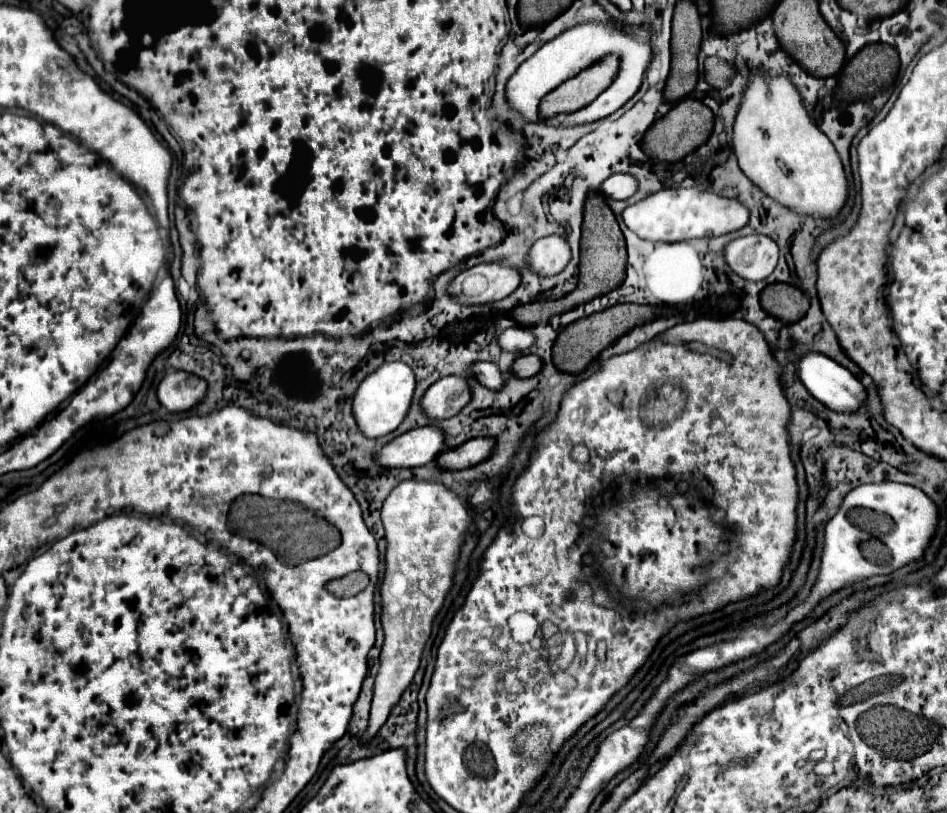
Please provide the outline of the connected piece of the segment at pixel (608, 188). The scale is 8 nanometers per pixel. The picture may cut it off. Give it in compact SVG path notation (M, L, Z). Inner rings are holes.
M615 173L609 179L603 181L599 191L611 199L627 199L637 191L637 181L631 175L625 173Z

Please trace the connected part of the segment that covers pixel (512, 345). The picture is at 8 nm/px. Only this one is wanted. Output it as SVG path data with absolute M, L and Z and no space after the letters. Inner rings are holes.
M509 327L509 329L501 331L497 341L499 341L499 347L503 351L521 353L521 351L529 349L535 343L535 337L527 327Z

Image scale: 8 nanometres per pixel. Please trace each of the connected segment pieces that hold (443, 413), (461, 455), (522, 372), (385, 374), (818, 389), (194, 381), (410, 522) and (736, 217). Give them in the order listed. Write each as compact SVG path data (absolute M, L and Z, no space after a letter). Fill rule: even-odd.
M443 377L425 391L421 407L427 417L439 421L457 415L469 399L471 391L463 377Z
M477 437L477 439L463 443L461 447L455 447L455 449L449 449L449 451L445 449L445 453L439 453L439 459L435 459L435 463L443 471L467 469L467 467L481 463L485 457L489 457L491 449L493 449L491 439Z
M521 355L515 359L513 367L511 367L513 375L517 375L519 379L525 379L525 377L533 377L541 371L541 359L537 355Z
M403 361L383 363L371 375L367 375L353 395L353 413L361 433L369 439L377 439L395 431L409 411L413 389L415 389L415 375L411 367L405 365Z
M807 353L799 361L799 377L817 401L827 405L829 409L835 409L837 413L855 413L865 405L867 389L863 387L863 383L857 377L853 377L845 367L841 367L829 357L823 357L821 353Z
M169 371L159 383L157 397L171 413L183 413L203 401L207 393L207 381L187 371Z
M403 481L385 499L381 509L385 527L385 575L381 583L381 627L385 643L379 657L379 673L375 677L373 703L365 739L375 737L387 721L391 707L413 681L419 667L423 647L431 635L431 625L443 605L445 593L453 581L453 567L461 545L461 535L469 527L465 503L441 483Z
M677 187L677 189L657 191L635 205L629 205L621 217L625 225L641 239L675 243L675 241L687 241L697 237L717 237L723 233L737 231L747 225L749 211L745 205L741 205L735 199L727 199L709 191Z

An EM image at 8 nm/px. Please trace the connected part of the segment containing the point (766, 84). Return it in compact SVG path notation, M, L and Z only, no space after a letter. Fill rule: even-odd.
M755 75L755 79L747 85L741 109L735 119L733 147L735 147L735 155L737 155L741 171L765 195L769 195L771 199L775 199L789 211L793 211L797 215L807 215L807 217L833 219L843 209L847 195L849 195L849 185L847 185L847 175L845 175L843 163L841 163L833 143L827 139L827 135L821 133L809 119L809 115L803 107L801 95L789 79L785 79L785 77L771 79L767 75ZM779 161L785 163L785 167L791 171L791 175L787 175L779 167Z

